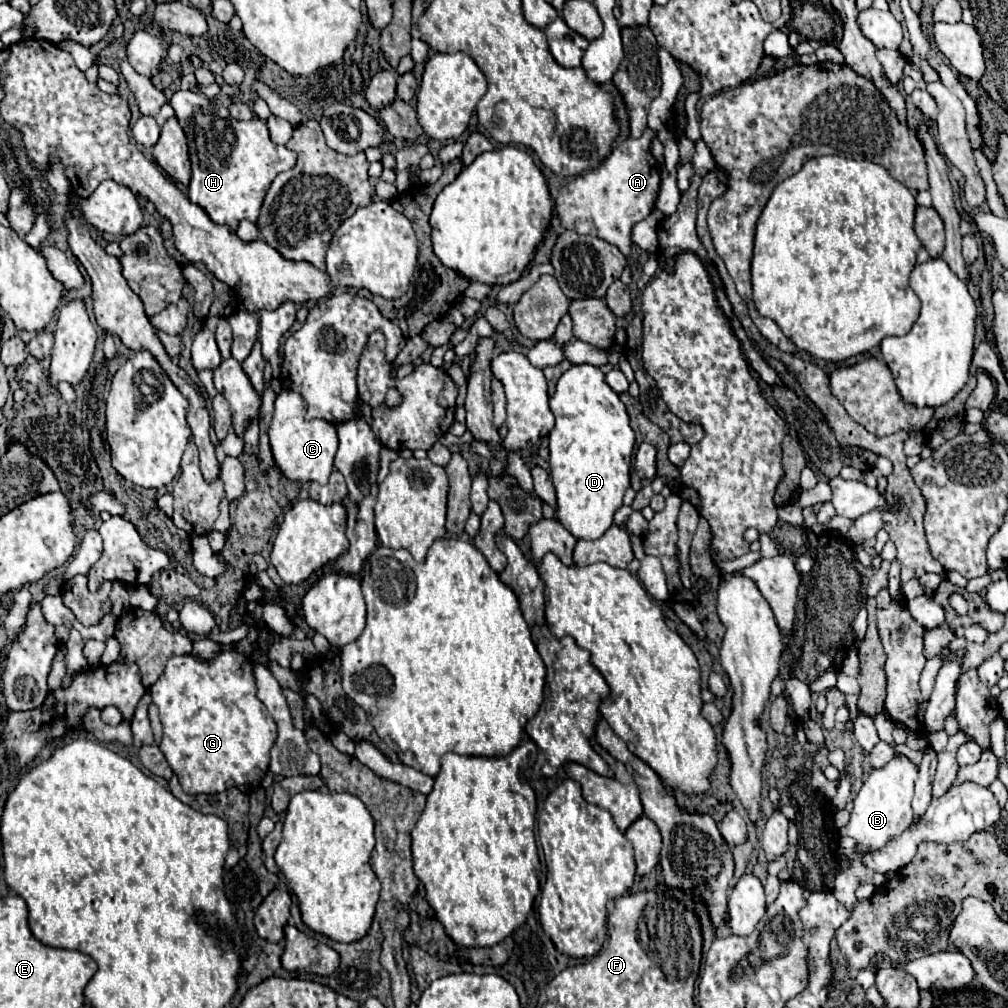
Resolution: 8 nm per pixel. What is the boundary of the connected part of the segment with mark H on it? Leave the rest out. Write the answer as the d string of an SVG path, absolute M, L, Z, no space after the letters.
M178 90L170 98L170 106L176 110L176 118L188 138L192 162L190 202L202 206L216 224L226 224L232 230L238 228L240 220L256 222L272 180L295 166L297 154L274 144L262 120L234 120L226 108L210 102L202 92Z

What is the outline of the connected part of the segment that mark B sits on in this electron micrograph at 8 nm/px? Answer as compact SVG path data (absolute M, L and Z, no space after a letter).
M894 754L894 758L882 768L872 768L866 776L860 792L854 798L850 824L840 832L854 836L864 850L882 848L892 836L900 834L912 822L912 796L916 782L916 766L904 754Z

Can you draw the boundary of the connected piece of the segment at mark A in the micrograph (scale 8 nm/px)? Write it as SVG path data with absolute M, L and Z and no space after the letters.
M646 126L646 130L642 132L640 138L628 138L628 140L620 142L596 170L590 170L590 172L570 180L568 184L564 184L558 190L558 196L556 196L558 214L556 214L556 210L552 212L550 228L546 230L544 240L536 248L534 258L530 260L526 270L530 270L536 264L550 262L552 248L558 238L556 228L562 222L562 228L566 228L566 230L574 230L578 234L592 234L592 236L598 236L598 238L614 244L628 260L620 280L626 286L632 282L632 270L630 270L632 228L634 228L634 224L638 224L652 212L652 206L656 202L658 188L660 188L660 164L650 152L650 142L654 140L654 136L656 136L656 132Z

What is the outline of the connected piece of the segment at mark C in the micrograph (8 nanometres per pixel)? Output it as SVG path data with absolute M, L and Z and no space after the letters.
M284 390L276 398L276 410L272 416L272 424L268 430L270 436L270 448L276 466L282 470L282 474L288 480L294 482L318 482L326 484L328 476L332 472L334 454L338 450L338 436L336 428L326 420L304 420L304 398L298 392Z

